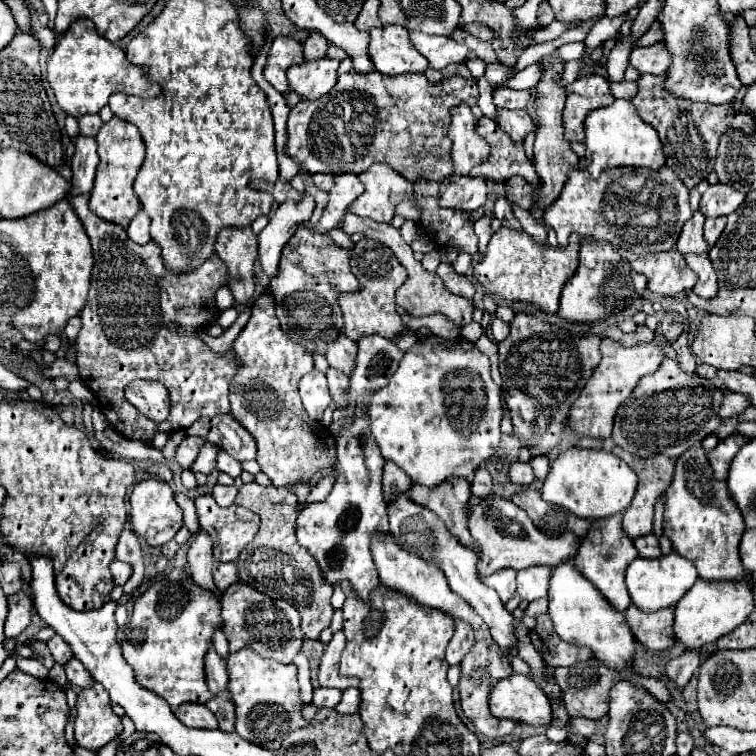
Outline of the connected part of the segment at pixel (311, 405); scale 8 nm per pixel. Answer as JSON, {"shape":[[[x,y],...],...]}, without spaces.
{"shape":[[[317,370],[305,374],[299,380],[299,394],[303,400],[303,408],[307,410],[311,420],[319,420],[331,402],[327,378],[323,372],[317,372]]]}

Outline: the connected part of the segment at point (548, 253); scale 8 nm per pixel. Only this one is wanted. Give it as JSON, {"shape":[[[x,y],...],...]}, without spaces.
{"shape":[[[501,226],[489,240],[483,260],[473,268],[477,282],[499,298],[523,300],[539,306],[547,314],[559,310],[559,294],[563,284],[573,276],[577,268],[581,236],[569,236],[567,248],[553,248],[537,244],[525,230],[513,230]]]}

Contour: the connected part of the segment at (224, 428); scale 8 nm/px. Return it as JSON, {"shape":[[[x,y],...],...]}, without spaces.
{"shape":[[[231,414],[197,420],[197,424],[191,424],[185,432],[203,436],[207,442],[217,444],[221,450],[225,450],[239,462],[255,460],[257,446],[253,436]]]}

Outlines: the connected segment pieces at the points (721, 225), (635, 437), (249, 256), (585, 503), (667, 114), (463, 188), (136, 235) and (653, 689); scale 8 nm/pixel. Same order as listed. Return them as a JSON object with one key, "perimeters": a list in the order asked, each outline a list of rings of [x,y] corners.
{"perimeters":[[[[707,218],[705,220],[705,240],[709,246],[713,246],[719,240],[721,232],[725,230],[725,224],[727,224],[727,218]]],[[[665,358],[655,374],[645,376],[637,384],[633,400],[619,406],[613,426],[613,440],[623,450],[641,458],[655,454],[679,458],[685,450],[721,426],[721,420],[717,420],[717,408],[721,408],[723,398],[723,390],[713,386],[709,378],[687,374],[681,370],[677,360]]],[[[223,228],[217,236],[215,254],[229,270],[229,286],[237,304],[253,298],[253,264],[257,260],[257,236],[251,228]]],[[[567,448],[553,462],[543,482],[541,496],[547,502],[571,510],[579,518],[603,518],[623,512],[635,494],[637,476],[635,472],[613,452],[595,448]]],[[[641,74],[637,80],[639,92],[631,98],[631,104],[637,108],[639,116],[651,124],[661,138],[663,152],[667,156],[667,166],[673,168],[687,188],[697,186],[713,170],[719,136],[727,128],[741,128],[743,132],[755,130],[755,120],[749,112],[735,110],[733,104],[701,104],[691,100],[681,100],[679,96],[669,96],[665,92],[665,74],[649,76]]],[[[451,174],[441,184],[439,202],[443,208],[477,210],[485,204],[487,182],[481,176],[457,176]]],[[[139,210],[137,216],[131,220],[131,224],[127,226],[127,236],[137,244],[147,244],[151,240],[149,226],[151,226],[149,214],[145,210]]],[[[647,678],[647,690],[661,702],[667,702],[669,700],[669,690],[667,686],[661,682],[661,680],[655,680],[655,678]]]]}

